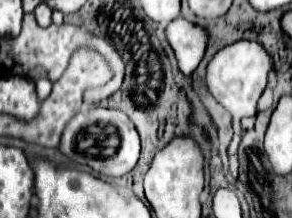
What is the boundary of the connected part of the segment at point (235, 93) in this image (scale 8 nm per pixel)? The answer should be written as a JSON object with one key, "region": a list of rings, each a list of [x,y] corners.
{"region":[[[236,41],[230,47],[220,49],[212,57],[212,61],[208,63],[208,67],[206,67],[206,85],[208,85],[208,91],[232,115],[234,137],[232,137],[232,143],[228,147],[228,157],[230,157],[230,163],[232,163],[230,173],[232,173],[234,179],[236,179],[236,147],[238,147],[242,131],[244,131],[240,127],[240,119],[256,115],[256,103],[258,103],[258,97],[262,95],[262,91],[266,89],[270,69],[272,69],[270,55],[256,41]]]}

